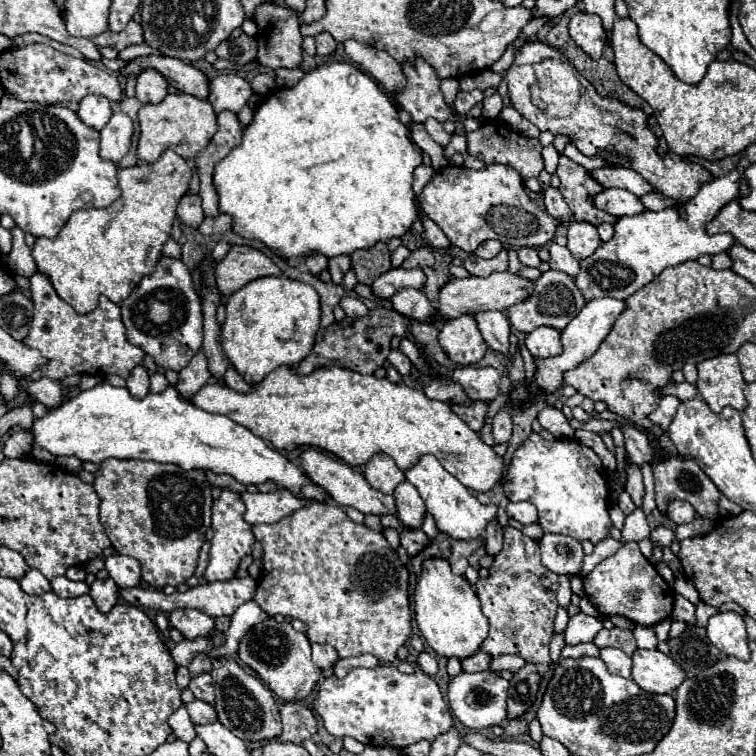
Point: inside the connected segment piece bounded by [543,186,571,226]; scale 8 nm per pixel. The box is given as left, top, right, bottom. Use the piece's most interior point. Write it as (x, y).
(554, 202)

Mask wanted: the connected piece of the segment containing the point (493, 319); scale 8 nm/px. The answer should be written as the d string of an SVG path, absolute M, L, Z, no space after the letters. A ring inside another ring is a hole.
M479 312L475 314L481 336L487 346L509 358L509 334L511 324L503 312Z

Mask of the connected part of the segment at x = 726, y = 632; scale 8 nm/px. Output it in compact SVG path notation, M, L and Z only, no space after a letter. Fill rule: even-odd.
M719 612L709 618L707 636L713 646L723 654L739 660L749 660L749 640L745 632L745 620L737 612Z

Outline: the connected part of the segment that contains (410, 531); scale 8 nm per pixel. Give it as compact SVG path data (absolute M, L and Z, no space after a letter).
M403 526L399 534L401 534L401 546L407 550L409 558L413 558L429 542L427 534L421 528L405 528Z

